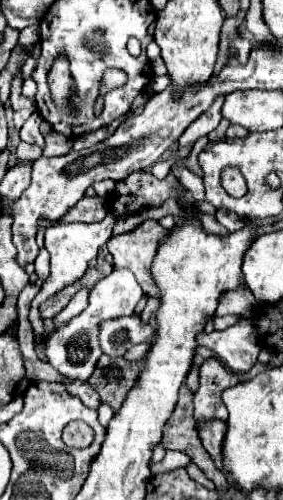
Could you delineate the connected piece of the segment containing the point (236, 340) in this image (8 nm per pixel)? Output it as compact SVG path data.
M241 318L239 324L211 334L201 334L199 344L211 348L233 372L249 372L257 362L261 352L261 342L257 330L247 318Z

